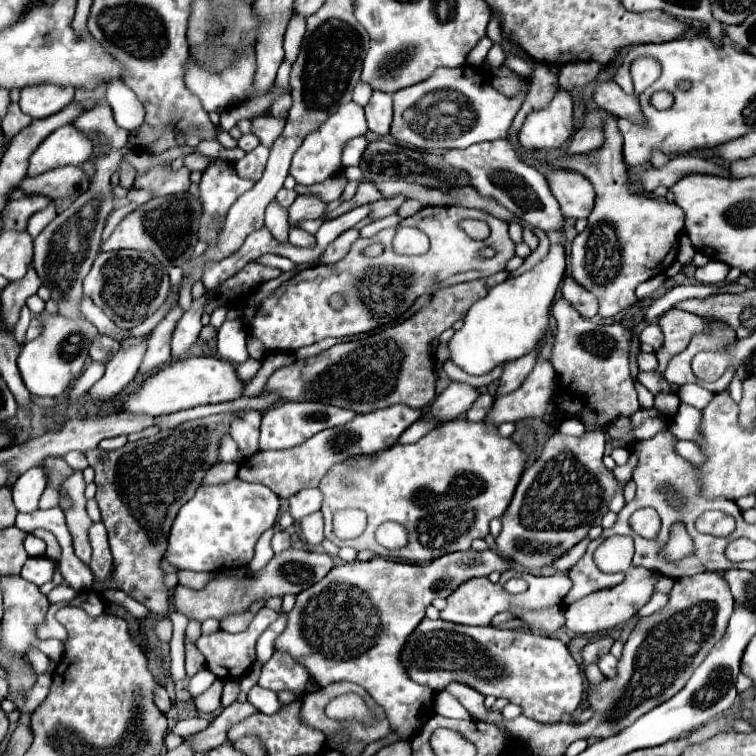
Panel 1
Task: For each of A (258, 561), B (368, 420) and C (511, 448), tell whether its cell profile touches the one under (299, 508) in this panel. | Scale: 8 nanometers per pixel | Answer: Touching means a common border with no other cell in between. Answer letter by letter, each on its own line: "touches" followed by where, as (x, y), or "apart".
A: apart
B: touches (303, 489)
C: touches (322, 497)

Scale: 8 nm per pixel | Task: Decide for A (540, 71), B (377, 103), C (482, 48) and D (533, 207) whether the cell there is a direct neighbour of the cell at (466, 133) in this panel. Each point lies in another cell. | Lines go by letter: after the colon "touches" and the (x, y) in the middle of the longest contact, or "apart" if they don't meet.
A: touches (515, 115)
B: touches (392, 116)
C: touches (473, 65)
D: touches (472, 144)

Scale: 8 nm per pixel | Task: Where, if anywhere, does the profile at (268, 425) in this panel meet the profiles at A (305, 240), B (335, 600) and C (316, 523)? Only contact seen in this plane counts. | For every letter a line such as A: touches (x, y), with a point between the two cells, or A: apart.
A: apart
B: apart
C: apart

